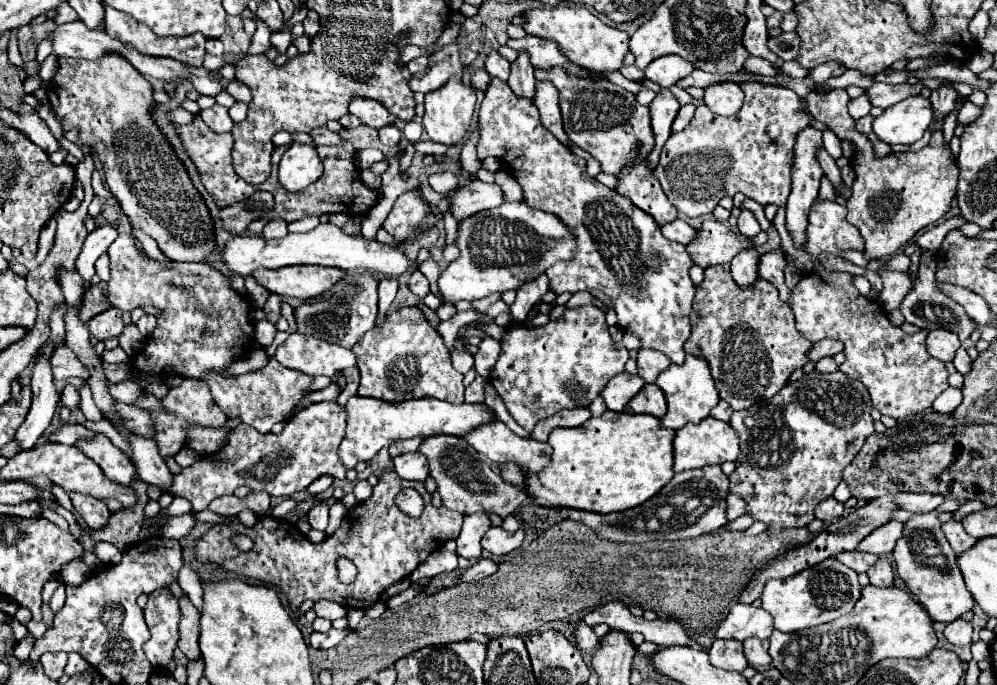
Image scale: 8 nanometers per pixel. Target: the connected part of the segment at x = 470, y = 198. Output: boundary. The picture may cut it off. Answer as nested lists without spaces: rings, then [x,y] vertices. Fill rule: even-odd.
[[[471,181],[465,187],[459,187],[449,195],[449,211],[457,221],[463,221],[471,217],[473,213],[495,209],[503,203],[503,191],[499,185],[483,183],[483,181]]]

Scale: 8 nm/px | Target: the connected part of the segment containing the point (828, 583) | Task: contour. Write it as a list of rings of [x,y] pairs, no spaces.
[[[827,559],[793,577],[779,581],[769,579],[761,593],[761,601],[763,601],[761,607],[771,613],[775,629],[791,633],[821,623],[829,623],[835,621],[837,617],[847,615],[855,607],[859,597],[861,597],[861,585],[857,581],[857,573],[841,565],[837,559]]]

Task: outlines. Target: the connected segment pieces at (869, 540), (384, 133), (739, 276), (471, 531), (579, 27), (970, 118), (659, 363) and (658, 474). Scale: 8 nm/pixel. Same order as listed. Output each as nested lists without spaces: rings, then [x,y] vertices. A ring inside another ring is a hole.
[[[889,521],[885,525],[881,525],[879,529],[871,531],[859,545],[857,551],[863,553],[875,553],[875,555],[889,555],[893,551],[893,545],[897,543],[897,537],[901,537],[901,529],[903,523],[899,521]]]
[[[385,125],[383,129],[379,129],[379,141],[387,147],[397,147],[401,139],[401,131],[395,125]]]
[[[747,251],[731,261],[731,275],[737,285],[755,285],[759,279],[759,257],[757,251]]]
[[[475,513],[465,517],[463,521],[463,529],[459,533],[459,537],[455,539],[457,543],[457,555],[465,557],[465,559],[481,559],[481,539],[483,535],[489,531],[491,523],[489,523],[489,515],[487,513]]]
[[[557,5],[557,7],[541,7],[529,9],[523,13],[523,29],[527,35],[553,39],[561,53],[575,65],[591,71],[615,71],[623,65],[623,57],[629,51],[629,35],[615,27],[605,25],[597,15],[577,5]]]
[[[971,105],[971,107],[973,109],[961,109],[961,111],[957,111],[957,125],[969,125],[969,123],[973,123],[981,115],[979,107],[975,107],[975,105]]]
[[[639,349],[637,369],[639,369],[639,375],[641,375],[647,383],[655,383],[657,373],[665,371],[665,367],[669,367],[669,365],[671,365],[671,361],[669,361],[661,351]]]
[[[605,411],[601,417],[591,417],[585,425],[573,429],[553,429],[547,441],[553,449],[551,461],[539,473],[525,473],[525,491],[535,499],[535,505],[549,509],[581,509],[593,513],[627,511],[653,497],[673,479],[673,437],[675,433],[661,427],[653,415],[615,411]]]

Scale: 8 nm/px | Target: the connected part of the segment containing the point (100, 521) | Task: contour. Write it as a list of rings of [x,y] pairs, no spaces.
[[[69,493],[69,499],[77,513],[83,517],[87,527],[91,529],[103,529],[111,517],[105,501],[95,499],[91,495],[81,495],[81,493]]]

